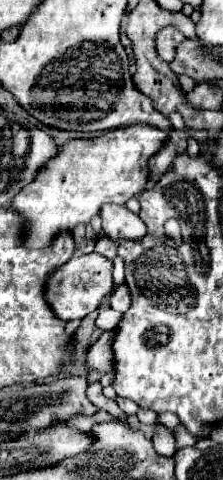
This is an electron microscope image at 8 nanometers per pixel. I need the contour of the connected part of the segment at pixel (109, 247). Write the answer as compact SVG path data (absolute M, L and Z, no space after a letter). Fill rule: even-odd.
M101 237L95 241L95 251L107 259L113 259L117 257L117 245L119 245L117 241L107 241L105 237Z

